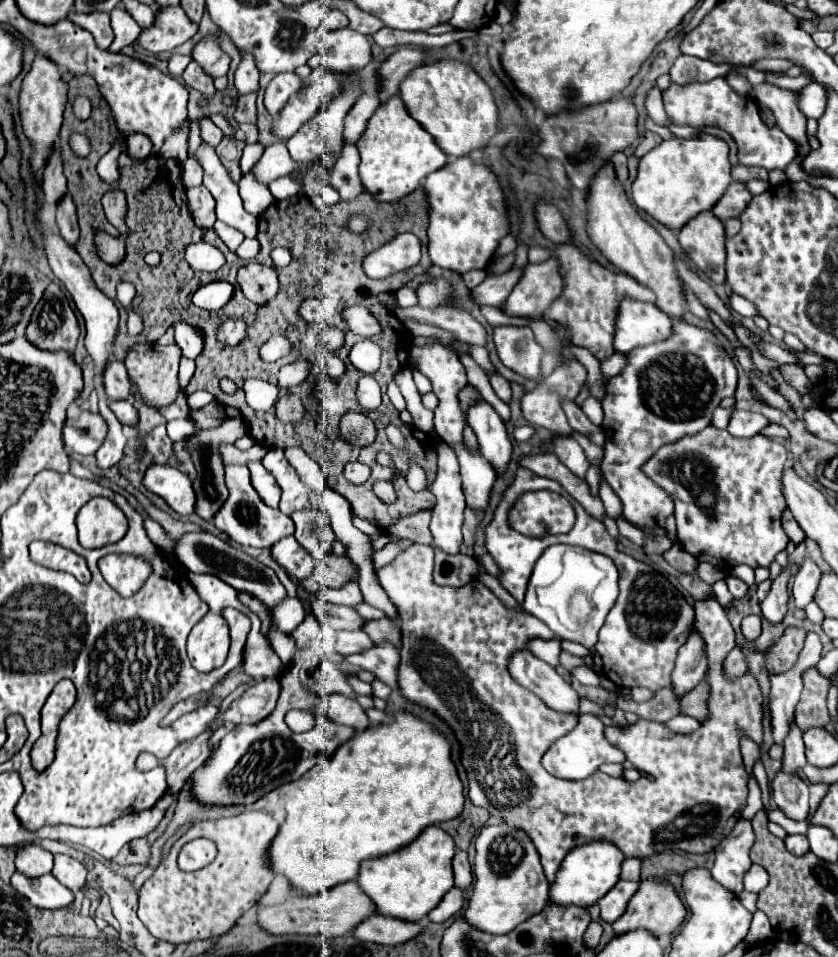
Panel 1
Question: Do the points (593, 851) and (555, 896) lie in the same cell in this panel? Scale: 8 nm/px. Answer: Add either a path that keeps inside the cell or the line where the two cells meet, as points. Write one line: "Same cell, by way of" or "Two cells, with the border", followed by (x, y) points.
Same cell, by way of (579, 860)

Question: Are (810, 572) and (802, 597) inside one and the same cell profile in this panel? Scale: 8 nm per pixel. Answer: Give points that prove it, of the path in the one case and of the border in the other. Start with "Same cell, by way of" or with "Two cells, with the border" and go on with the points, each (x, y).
Same cell, by way of (805, 583)

